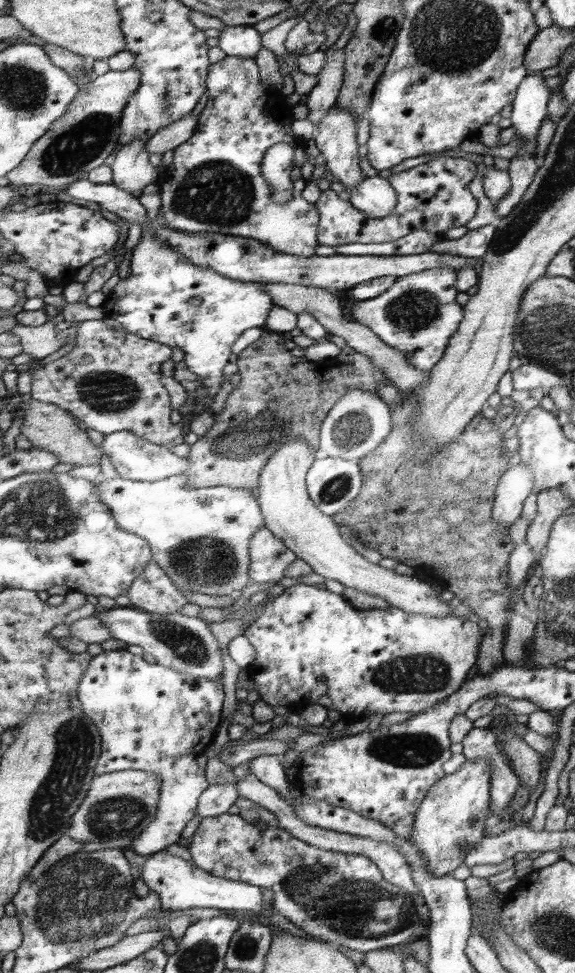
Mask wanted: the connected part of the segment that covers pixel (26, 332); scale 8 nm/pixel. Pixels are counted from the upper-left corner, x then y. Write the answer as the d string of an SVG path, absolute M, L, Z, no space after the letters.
M47 321L42 326L17 325L8 334L16 335L21 340L23 352L32 354L36 359L44 359L65 345L58 339L57 332L54 324Z

